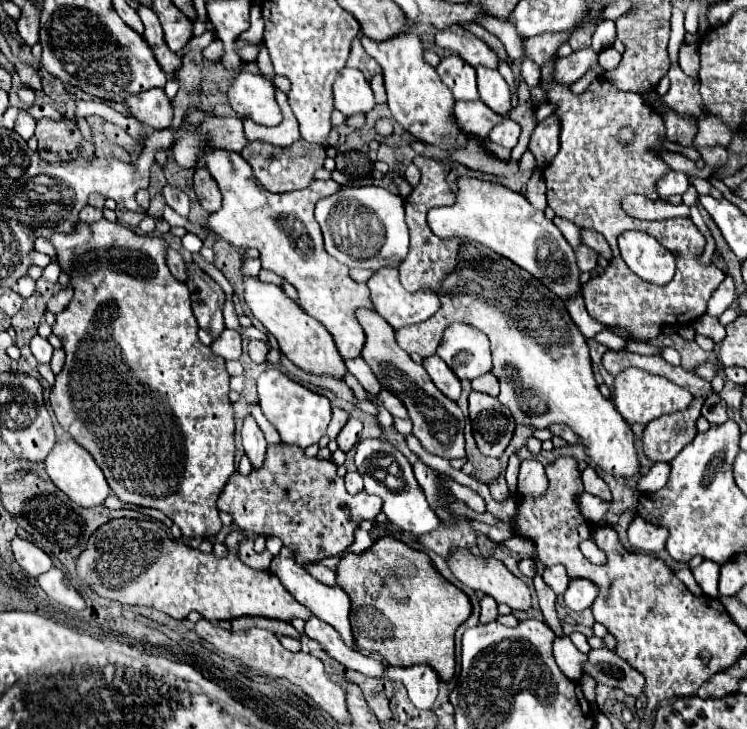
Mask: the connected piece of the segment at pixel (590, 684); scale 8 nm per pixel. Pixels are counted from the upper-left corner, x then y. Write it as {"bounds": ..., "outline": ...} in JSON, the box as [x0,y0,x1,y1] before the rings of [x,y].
{"bounds":[580,674,597,711],"outline":[[[584,674],[580,679],[580,685],[585,698],[592,704],[592,711],[596,711],[597,706],[594,705],[597,686],[596,681],[591,676]]]}

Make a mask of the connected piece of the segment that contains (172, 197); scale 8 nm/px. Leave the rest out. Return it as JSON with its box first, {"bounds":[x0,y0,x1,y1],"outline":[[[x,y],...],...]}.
{"bounds":[164,184,190,218],"outline":[[[166,184],[164,186],[164,198],[166,198],[166,204],[174,208],[174,212],[178,212],[180,216],[188,218],[188,214],[190,214],[190,198],[188,198],[186,192]]]}

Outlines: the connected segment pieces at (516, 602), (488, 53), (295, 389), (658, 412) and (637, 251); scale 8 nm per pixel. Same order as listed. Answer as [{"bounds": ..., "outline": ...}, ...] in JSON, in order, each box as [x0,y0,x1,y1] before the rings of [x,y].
[{"bounds":[448,552,532,612],"outline":[[[454,552],[448,560],[448,566],[462,584],[470,586],[472,590],[480,590],[486,596],[492,596],[498,604],[508,604],[512,610],[520,610],[520,612],[528,612],[532,608],[532,594],[528,586],[520,578],[516,578],[500,560],[476,558],[470,552]]]},{"bounds":[434,24,498,68],"outline":[[[454,24],[444,30],[436,30],[434,38],[436,38],[436,46],[456,52],[460,58],[464,58],[472,66],[484,64],[490,68],[498,68],[496,54],[480,38],[466,32],[462,26]]]},{"bounds":[258,370,330,448],"outline":[[[266,370],[258,378],[258,396],[260,396],[260,408],[262,414],[268,418],[268,422],[278,430],[284,444],[294,444],[300,448],[308,448],[310,444],[316,444],[330,424],[330,400],[322,394],[316,394],[302,384],[290,380],[280,370]]]},{"bounds":[612,366,694,426],"outline":[[[630,366],[614,378],[612,402],[630,426],[632,424],[646,426],[650,420],[656,420],[658,416],[664,416],[664,414],[670,414],[670,412],[680,412],[682,408],[690,406],[690,400],[694,400],[694,396],[686,388],[680,388],[678,384],[666,380],[664,376],[654,376],[654,374],[650,374],[642,368]]]},{"bounds":[618,232,674,286],"outline":[[[624,232],[618,237],[618,247],[626,266],[642,280],[664,286],[673,278],[674,254],[659,242],[645,242],[645,233]]]}]

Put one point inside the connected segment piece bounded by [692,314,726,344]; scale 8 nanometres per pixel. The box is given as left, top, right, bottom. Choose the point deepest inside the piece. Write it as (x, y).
(708, 325)

